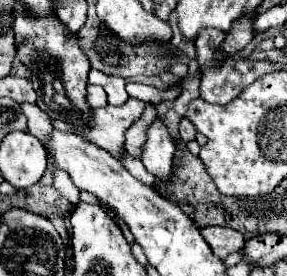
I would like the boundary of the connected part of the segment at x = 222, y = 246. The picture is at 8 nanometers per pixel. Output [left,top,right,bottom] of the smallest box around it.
[201,227,245,259]

